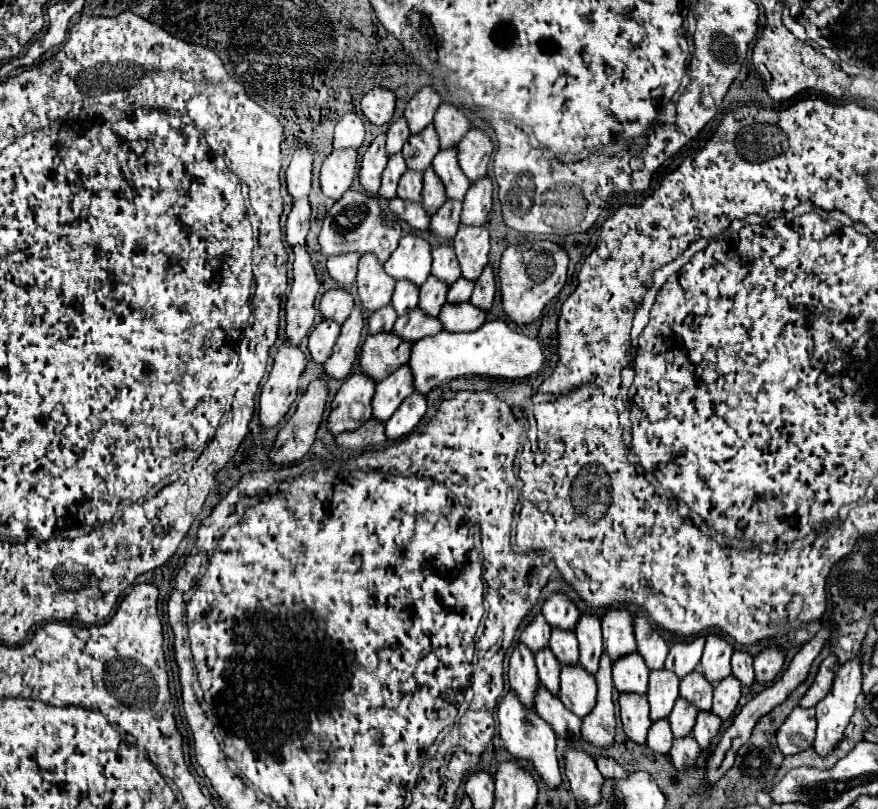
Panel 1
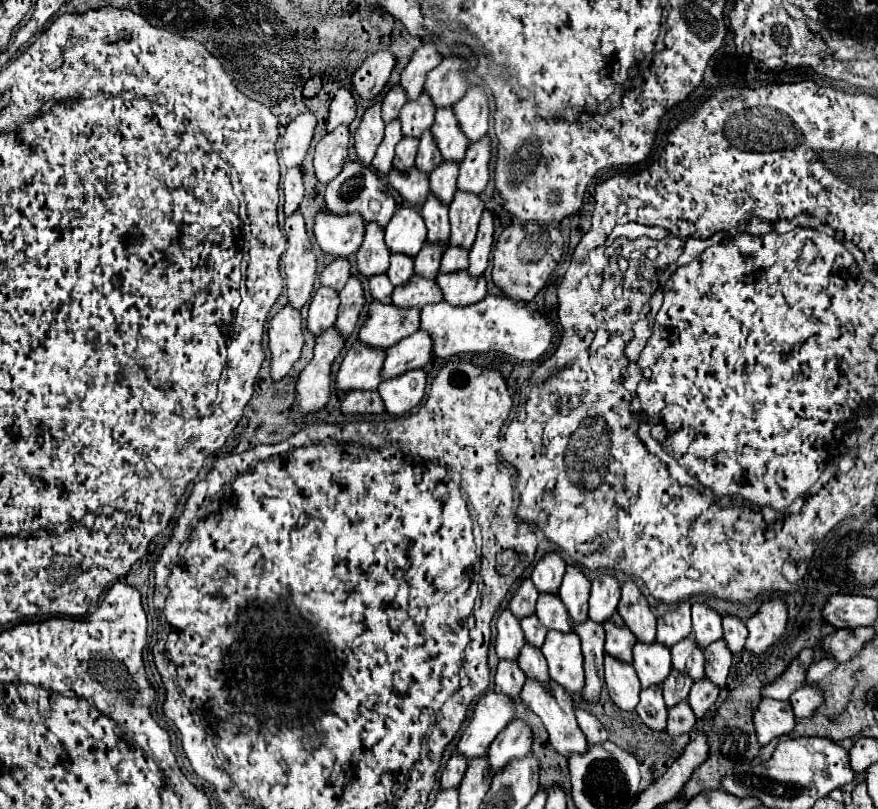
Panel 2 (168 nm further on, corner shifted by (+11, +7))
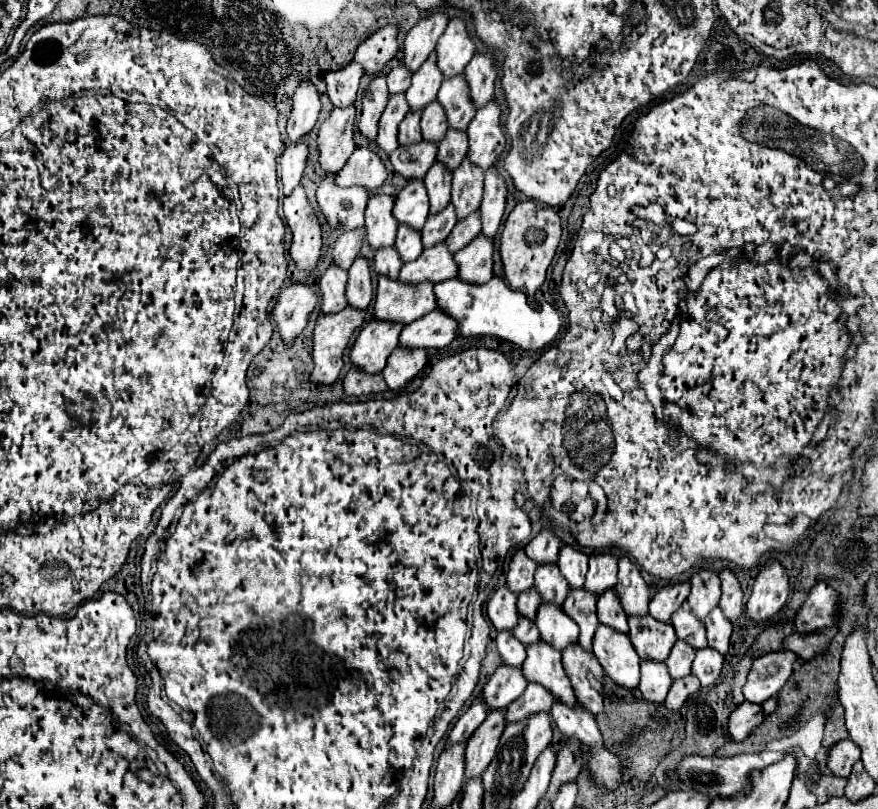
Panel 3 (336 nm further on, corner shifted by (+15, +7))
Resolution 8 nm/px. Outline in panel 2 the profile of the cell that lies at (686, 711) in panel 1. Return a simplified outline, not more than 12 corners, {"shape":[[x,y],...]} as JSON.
{"shape":[[671,670],[663,682],[665,706],[687,700],[693,680]]}

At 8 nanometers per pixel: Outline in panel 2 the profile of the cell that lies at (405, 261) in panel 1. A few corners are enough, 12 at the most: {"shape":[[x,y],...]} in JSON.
{"shape":[[399,208],[385,228],[391,254],[417,256],[425,244],[419,210]]}

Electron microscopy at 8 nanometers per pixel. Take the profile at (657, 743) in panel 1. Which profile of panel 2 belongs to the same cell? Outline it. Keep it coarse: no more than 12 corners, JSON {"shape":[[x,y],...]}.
{"shape":[[643,690],[635,712],[649,730],[663,732],[667,708],[657,690]]}

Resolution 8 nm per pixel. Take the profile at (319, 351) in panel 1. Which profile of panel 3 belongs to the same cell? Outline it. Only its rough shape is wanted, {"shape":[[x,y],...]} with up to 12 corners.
{"shape":[[331,264],[319,280],[321,310],[347,306],[347,270]]}

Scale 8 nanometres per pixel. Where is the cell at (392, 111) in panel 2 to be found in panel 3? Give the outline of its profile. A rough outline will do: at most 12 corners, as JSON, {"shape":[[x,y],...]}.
{"shape":[[405,64],[395,66],[387,74],[391,94],[405,92],[411,72]]}

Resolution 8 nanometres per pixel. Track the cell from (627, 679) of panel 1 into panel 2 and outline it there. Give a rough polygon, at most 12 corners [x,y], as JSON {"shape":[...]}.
{"shape":[[615,614],[605,622],[605,654],[633,662],[635,638]]}

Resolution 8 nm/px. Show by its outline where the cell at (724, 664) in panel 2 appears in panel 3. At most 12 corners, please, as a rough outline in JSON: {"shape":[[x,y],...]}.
{"shape":[[715,606],[707,614],[709,646],[725,654],[733,624]]}

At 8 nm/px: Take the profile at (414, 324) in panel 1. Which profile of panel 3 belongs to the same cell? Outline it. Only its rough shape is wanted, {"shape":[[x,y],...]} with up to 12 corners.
{"shape":[[439,242],[405,262],[399,280],[443,282],[457,274],[457,262]]}

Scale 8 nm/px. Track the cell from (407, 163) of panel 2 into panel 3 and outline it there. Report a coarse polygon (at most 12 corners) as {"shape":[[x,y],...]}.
{"shape":[[409,110],[399,124],[399,144],[419,142],[421,110]]}

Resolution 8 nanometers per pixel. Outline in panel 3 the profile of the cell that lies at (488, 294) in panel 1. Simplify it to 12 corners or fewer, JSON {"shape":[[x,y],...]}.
{"shape":[[495,166],[485,170],[481,218],[495,236],[505,212],[507,184]]}

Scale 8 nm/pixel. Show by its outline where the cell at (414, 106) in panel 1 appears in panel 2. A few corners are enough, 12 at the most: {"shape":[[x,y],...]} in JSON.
{"shape":[[433,42],[421,46],[401,72],[407,102],[423,92],[427,74],[441,62]]}

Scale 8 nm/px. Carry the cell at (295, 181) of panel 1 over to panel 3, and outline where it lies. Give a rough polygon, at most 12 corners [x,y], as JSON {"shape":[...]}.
{"shape":[[303,78],[293,94],[287,122],[291,142],[313,130],[319,92]]}

